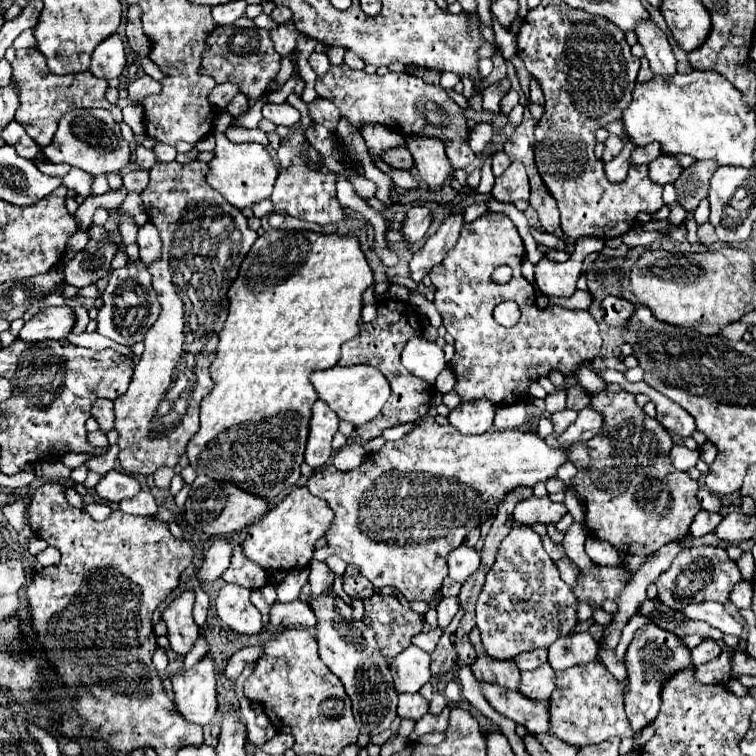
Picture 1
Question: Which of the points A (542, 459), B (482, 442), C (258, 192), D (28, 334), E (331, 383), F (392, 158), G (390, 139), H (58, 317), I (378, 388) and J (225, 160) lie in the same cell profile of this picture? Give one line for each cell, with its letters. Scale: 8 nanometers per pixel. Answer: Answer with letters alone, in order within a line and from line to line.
A B
C J
D H
E I
F
G

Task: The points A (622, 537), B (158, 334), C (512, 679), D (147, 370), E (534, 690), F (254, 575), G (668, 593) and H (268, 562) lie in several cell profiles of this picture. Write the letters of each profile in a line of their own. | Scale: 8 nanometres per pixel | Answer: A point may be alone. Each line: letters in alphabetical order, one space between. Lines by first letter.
A
B D
C
E
F
G
H

